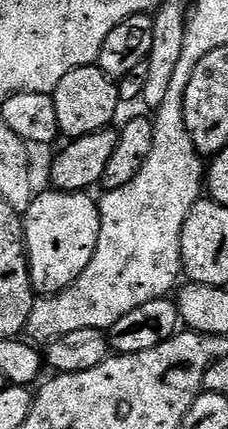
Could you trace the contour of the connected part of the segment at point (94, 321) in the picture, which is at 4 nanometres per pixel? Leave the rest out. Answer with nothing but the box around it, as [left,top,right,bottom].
[25,74,205,342]

